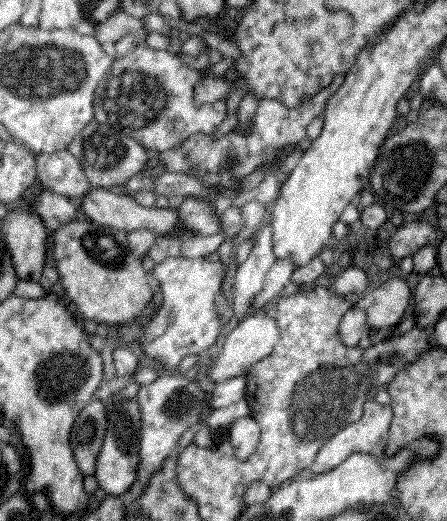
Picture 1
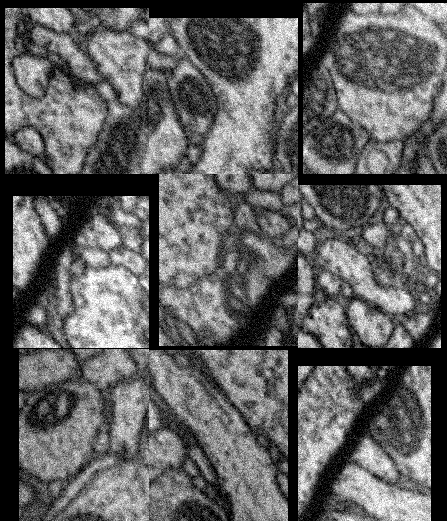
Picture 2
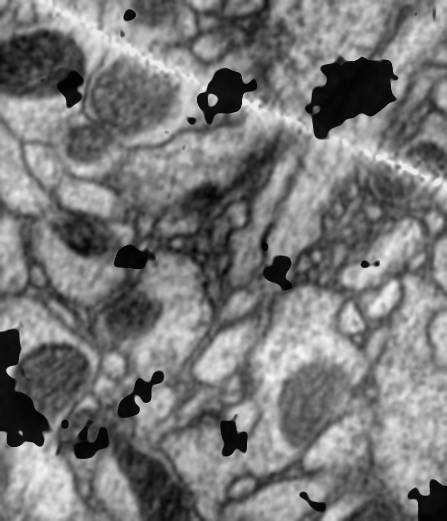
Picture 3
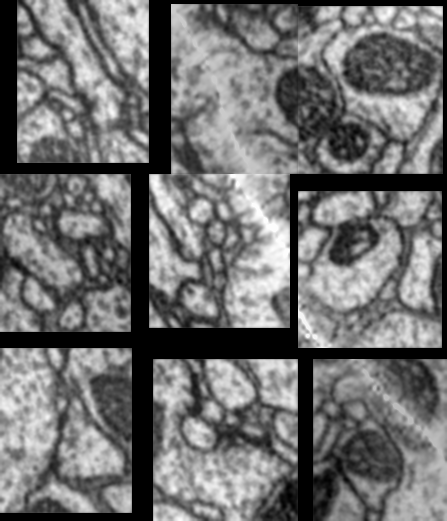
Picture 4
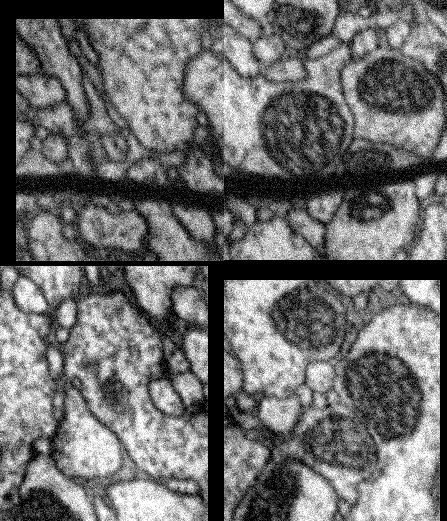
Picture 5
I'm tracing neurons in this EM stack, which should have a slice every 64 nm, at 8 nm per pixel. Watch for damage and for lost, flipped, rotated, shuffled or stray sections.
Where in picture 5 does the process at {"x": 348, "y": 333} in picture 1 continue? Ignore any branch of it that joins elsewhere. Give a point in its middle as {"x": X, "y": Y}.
{"x": 67, "y": 315}

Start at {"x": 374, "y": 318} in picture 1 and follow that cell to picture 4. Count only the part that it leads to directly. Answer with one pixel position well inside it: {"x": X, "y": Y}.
{"x": 41, "y": 300}

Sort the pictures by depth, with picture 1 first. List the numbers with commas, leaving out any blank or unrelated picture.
1, 2, 3, 4, 5

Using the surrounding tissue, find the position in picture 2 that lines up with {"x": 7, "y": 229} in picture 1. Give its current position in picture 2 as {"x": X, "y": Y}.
{"x": 143, "y": 395}

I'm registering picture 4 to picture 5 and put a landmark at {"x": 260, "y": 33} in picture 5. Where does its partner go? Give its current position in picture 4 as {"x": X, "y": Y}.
{"x": 276, "y": 11}

